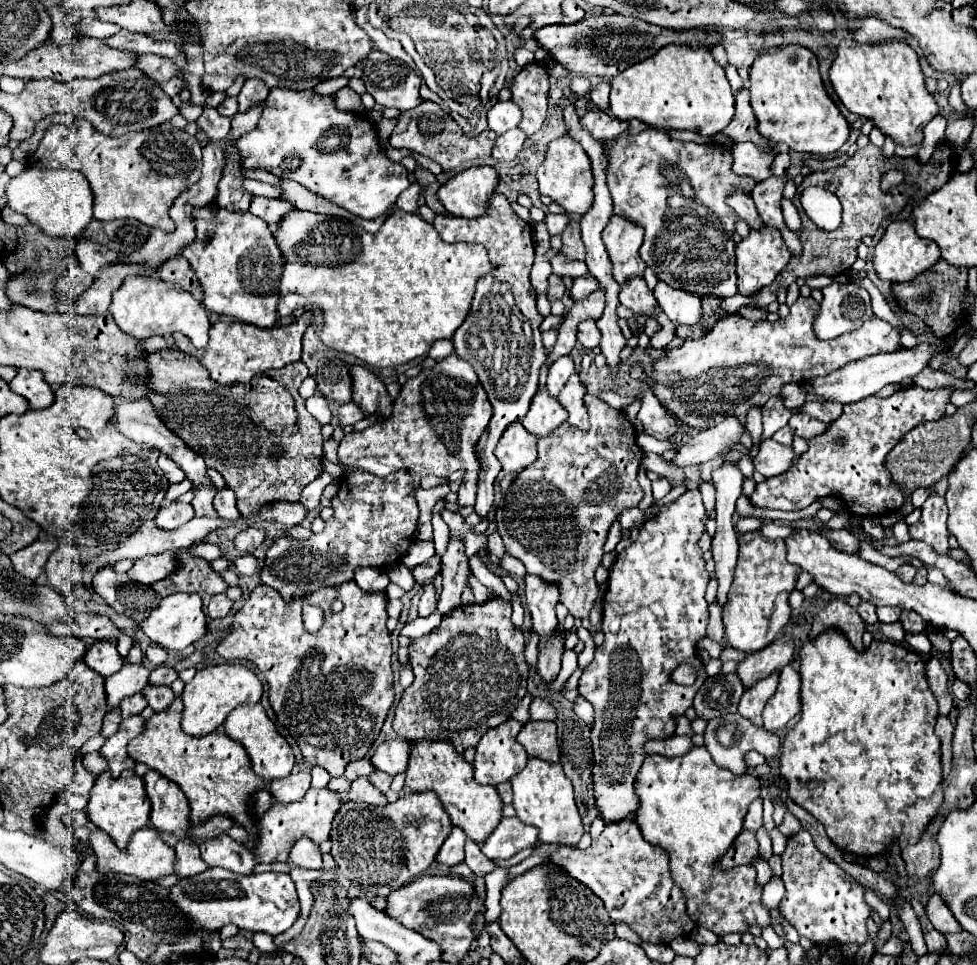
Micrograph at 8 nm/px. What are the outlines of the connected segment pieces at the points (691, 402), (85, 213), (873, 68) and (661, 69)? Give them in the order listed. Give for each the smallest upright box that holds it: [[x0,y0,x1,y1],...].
[[651,297,901,431],[7,167,93,239],[829,39,939,147],[611,43,735,135]]

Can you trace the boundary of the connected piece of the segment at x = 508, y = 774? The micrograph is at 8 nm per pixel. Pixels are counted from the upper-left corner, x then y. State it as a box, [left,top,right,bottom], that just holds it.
[475,719,527,785]

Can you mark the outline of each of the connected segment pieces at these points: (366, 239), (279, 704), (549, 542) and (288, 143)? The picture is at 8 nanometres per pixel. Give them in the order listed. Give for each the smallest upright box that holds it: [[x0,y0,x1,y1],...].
[[275,209,493,367],[217,581,395,777],[495,395,643,619],[237,89,409,219]]

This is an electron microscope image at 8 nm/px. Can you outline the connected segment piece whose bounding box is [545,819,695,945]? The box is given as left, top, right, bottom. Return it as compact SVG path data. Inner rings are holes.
M619 821L619 823L609 823L605 825L603 833L593 839L591 847L587 849L575 849L575 847L559 847L559 851L553 851L547 859L547 863L559 865L565 873L569 873L573 879L579 883L587 885L607 907L607 913L613 923L625 923L633 931L641 935L643 941L653 943L653 945L669 945L673 939L681 935L689 935L695 929L695 923L689 919L687 909L685 909L685 897L683 891L673 883L669 875L669 855L657 845L651 845L643 839L639 833L639 825L635 821Z

